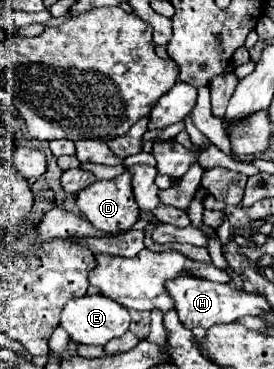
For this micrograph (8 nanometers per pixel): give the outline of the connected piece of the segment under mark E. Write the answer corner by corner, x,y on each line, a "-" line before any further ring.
94,294
94,296
82,296
82,298
74,298
70,300
64,310
62,310
62,322
60,326
70,334
70,338
76,342
76,344
92,344
92,346
104,346
106,342
110,342
112,338
120,338
128,326
130,326
130,314
128,310
102,296
102,294

